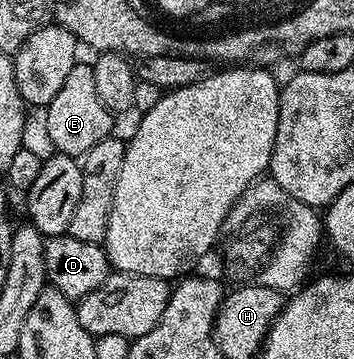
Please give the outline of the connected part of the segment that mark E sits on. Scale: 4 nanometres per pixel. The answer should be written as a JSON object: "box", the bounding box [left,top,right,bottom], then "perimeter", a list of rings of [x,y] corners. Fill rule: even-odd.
{"box":[46,60,114,160],"perimeter":[[[84,60],[77,61],[76,66],[70,68],[62,88],[58,88],[58,93],[54,96],[54,100],[50,100],[46,109],[48,111],[46,132],[50,132],[52,149],[55,153],[69,154],[77,160],[83,159],[84,154],[90,152],[94,144],[98,144],[98,140],[107,138],[113,133],[114,116],[106,108],[106,104],[98,100],[98,92],[94,88],[94,72],[87,61],[85,63]]]}

